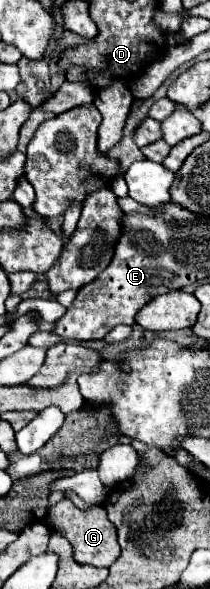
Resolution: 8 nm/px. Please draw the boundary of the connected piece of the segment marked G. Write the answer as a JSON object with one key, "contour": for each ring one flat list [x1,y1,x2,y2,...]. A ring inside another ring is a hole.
{"contour":[[67,497,55,503,43,523,51,529,61,533,73,547,73,559,79,565,93,565,93,567,109,567,117,555,119,555,119,543,117,543,117,531,113,523,107,519,107,511,101,505,95,505,87,511,77,509]]}

